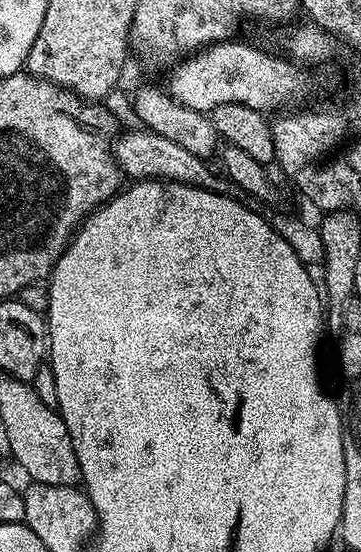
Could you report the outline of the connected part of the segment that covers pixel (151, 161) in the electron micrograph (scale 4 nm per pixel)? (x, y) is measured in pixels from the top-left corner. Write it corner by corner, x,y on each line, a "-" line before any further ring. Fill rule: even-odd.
139,128
124,131
112,144
112,153
121,171
134,180
166,180
176,184
194,185
199,188
210,189
213,192
227,193
229,183
216,178
213,172
205,165
203,157
192,154
190,150
175,145
168,138
154,134
152,131

